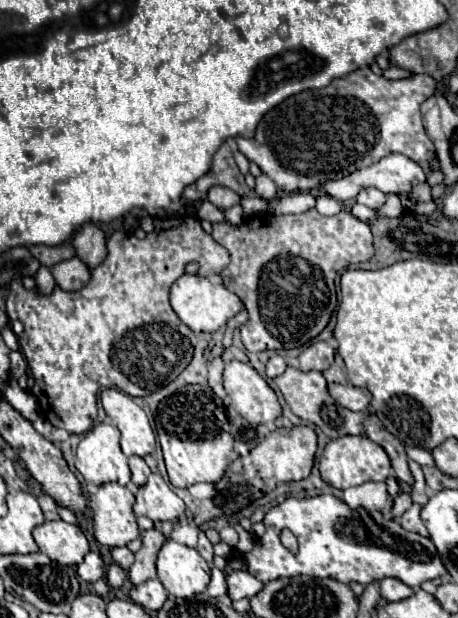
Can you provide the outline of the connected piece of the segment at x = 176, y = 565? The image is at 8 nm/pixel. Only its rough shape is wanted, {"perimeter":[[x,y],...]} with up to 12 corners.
{"perimeter":[[168,538],[158,554],[158,580],[170,596],[206,590],[210,566]]}

